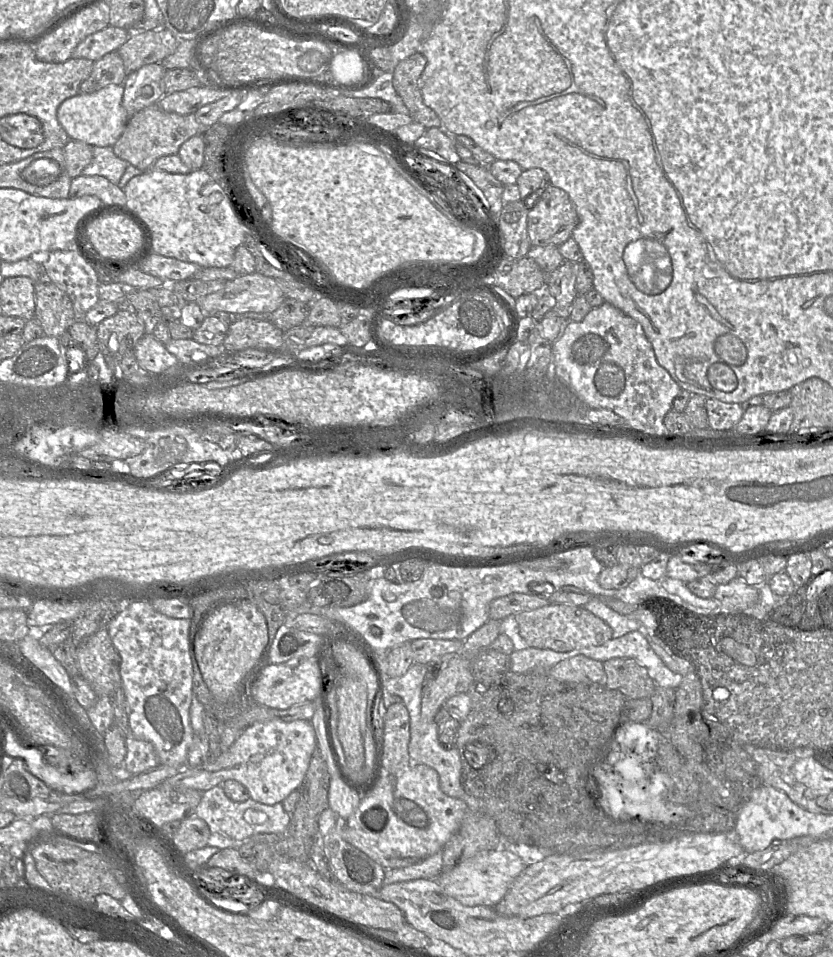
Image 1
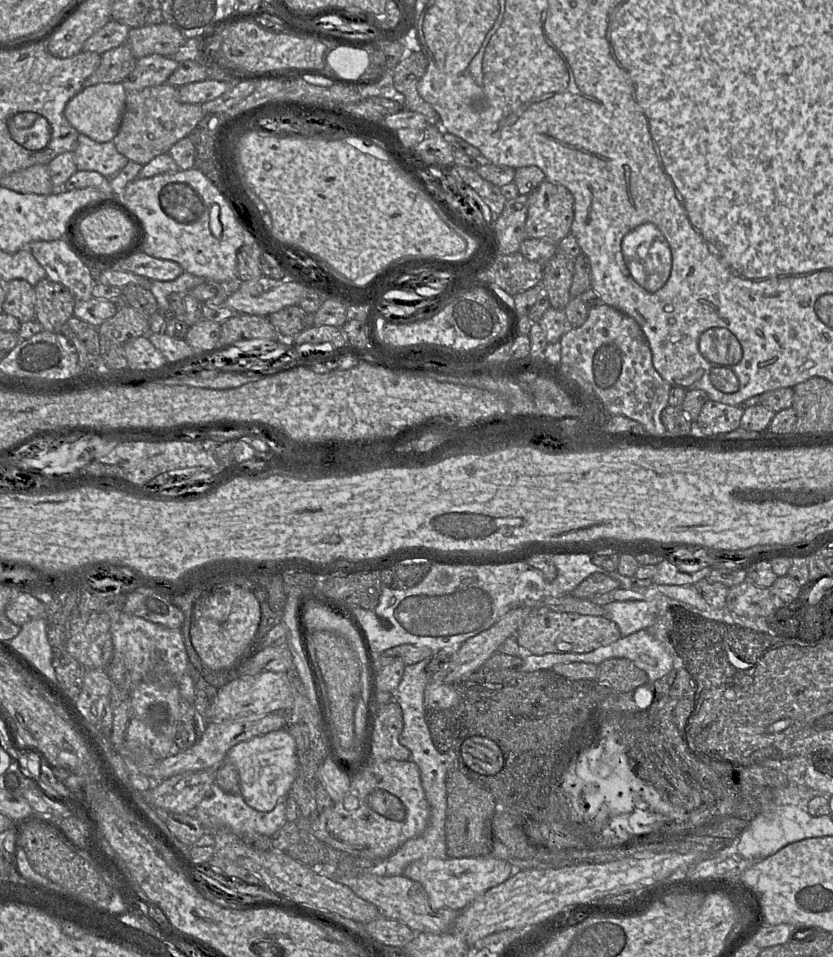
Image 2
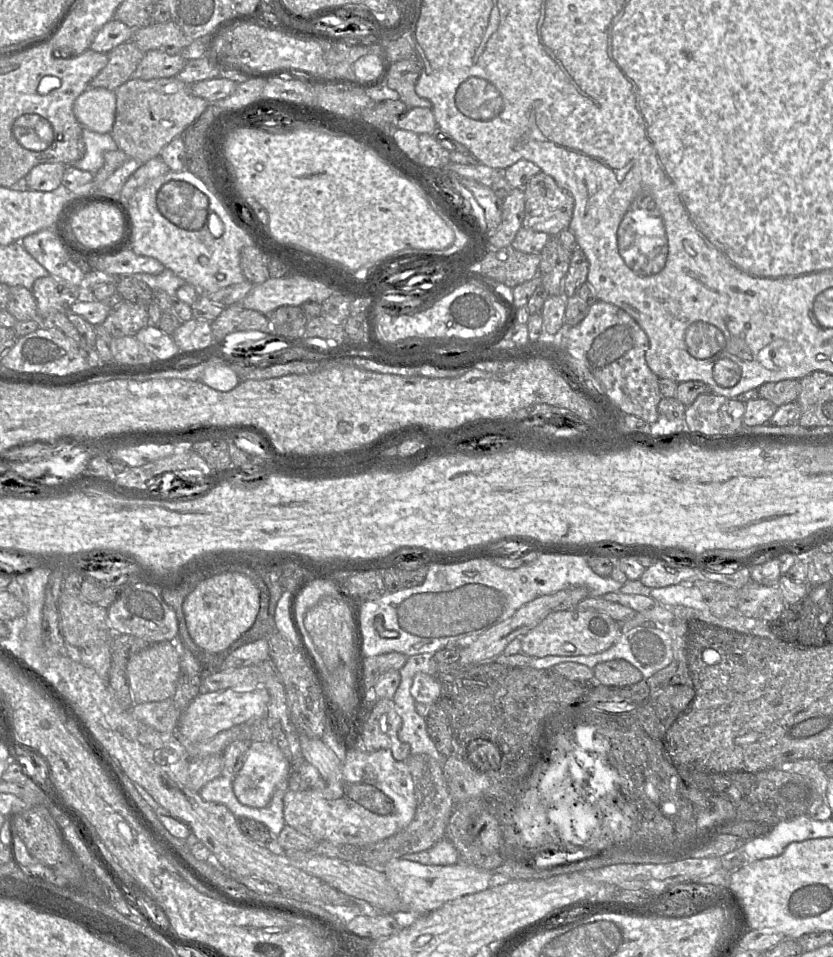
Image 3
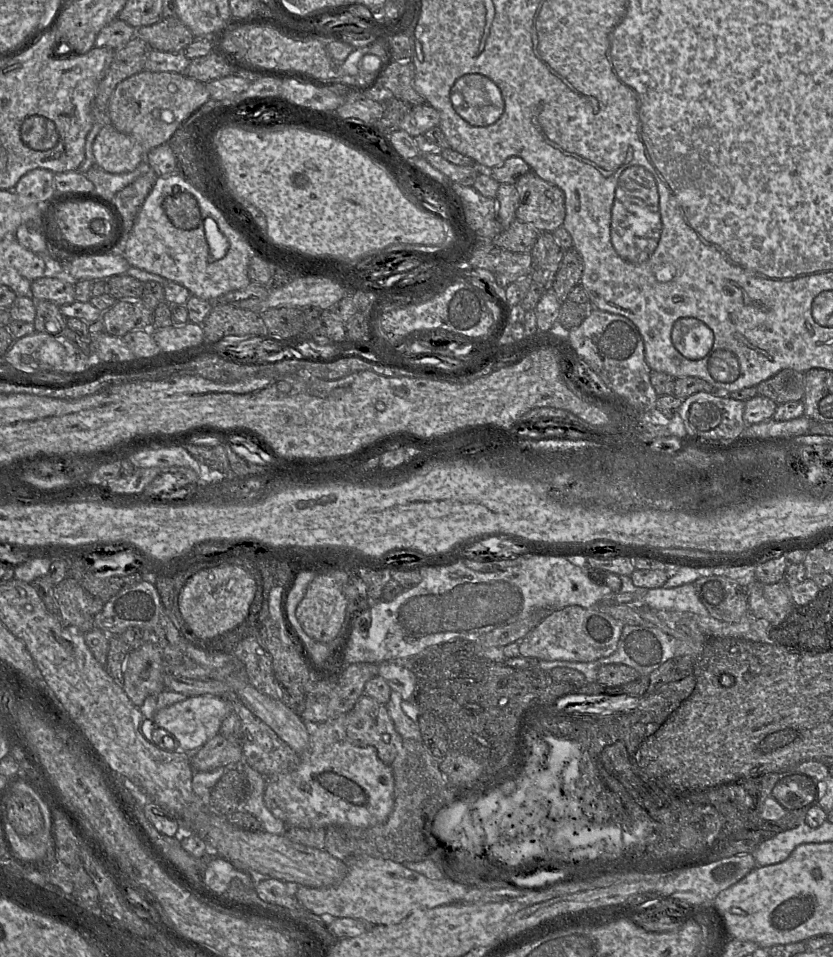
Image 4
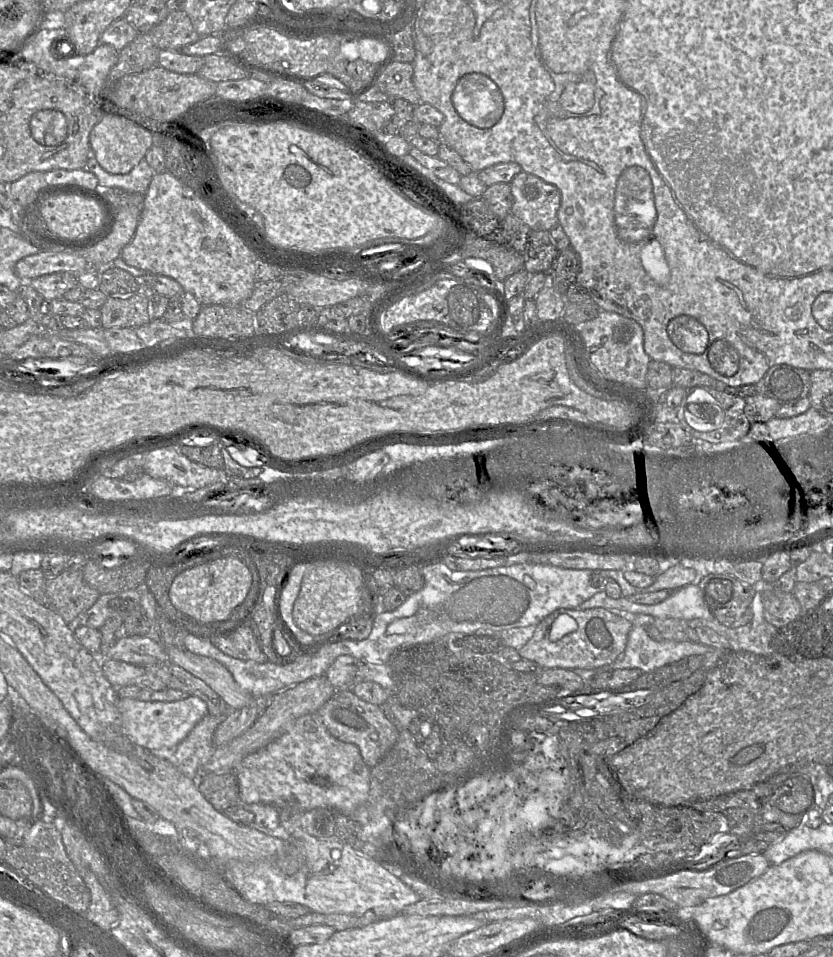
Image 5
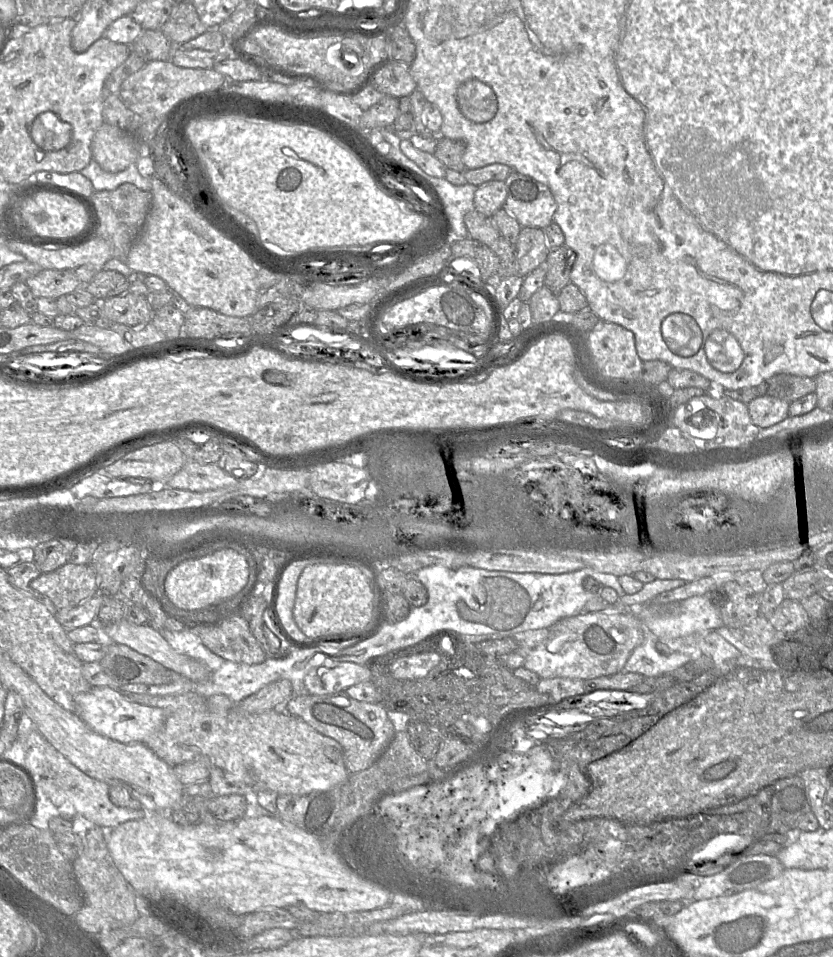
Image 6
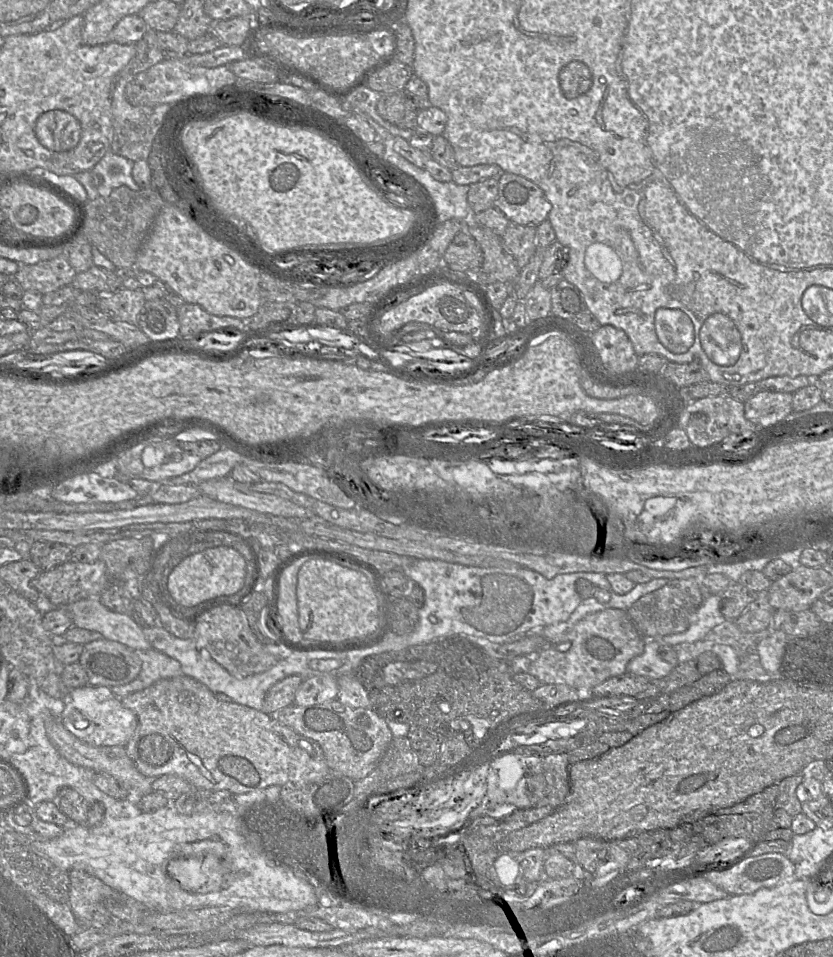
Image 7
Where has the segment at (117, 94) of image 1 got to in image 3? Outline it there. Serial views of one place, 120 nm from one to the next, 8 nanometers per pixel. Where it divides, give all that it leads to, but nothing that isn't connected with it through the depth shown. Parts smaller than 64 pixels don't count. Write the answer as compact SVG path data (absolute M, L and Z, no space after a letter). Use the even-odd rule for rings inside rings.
M88 87L74 102L73 112L82 125L97 133L110 133L116 115L114 90Z

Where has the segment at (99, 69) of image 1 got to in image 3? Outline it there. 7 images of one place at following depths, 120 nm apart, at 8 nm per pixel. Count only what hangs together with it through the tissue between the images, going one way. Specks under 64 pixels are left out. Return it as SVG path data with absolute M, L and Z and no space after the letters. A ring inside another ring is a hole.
M131 40L108 53L107 65L90 81L89 87L115 90L132 78L144 53Z

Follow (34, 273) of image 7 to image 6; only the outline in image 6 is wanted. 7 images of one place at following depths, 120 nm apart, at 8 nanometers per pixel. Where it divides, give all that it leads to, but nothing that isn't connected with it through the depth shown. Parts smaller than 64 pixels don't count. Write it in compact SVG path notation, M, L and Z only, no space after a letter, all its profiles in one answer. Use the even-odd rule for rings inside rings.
M42 269L38 274L25 281L35 298L57 299L79 288L82 283L73 270Z

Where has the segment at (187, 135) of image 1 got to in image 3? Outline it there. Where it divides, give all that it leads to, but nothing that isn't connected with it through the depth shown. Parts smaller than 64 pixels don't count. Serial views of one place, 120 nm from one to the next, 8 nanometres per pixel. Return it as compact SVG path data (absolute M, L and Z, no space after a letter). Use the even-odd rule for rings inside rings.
M177 77L129 79L114 92L116 115L110 134L118 148L129 158L142 162L159 157L162 149L174 138L181 136L210 104L204 98L194 96L190 86Z

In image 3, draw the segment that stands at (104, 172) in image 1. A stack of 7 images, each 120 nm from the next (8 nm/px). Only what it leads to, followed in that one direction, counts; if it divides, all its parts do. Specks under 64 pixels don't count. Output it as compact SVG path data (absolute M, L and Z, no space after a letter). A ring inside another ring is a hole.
M83 128L85 155L73 165L77 169L96 173L104 164L104 153L119 149L110 133L97 133Z

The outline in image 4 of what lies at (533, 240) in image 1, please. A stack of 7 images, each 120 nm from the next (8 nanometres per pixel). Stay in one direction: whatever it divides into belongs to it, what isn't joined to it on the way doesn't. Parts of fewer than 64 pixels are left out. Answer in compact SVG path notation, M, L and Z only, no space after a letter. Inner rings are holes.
M529 171L515 183L519 194L516 219L539 232L553 233L565 218L564 193L557 186Z

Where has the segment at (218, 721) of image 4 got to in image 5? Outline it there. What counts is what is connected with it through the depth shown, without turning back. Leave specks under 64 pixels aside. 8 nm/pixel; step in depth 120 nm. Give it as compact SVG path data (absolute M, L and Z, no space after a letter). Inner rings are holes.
M188 696L174 702L144 702L138 699L118 698L125 734L136 745L149 751L174 749L191 732L194 726L208 714L207 704L197 696Z

